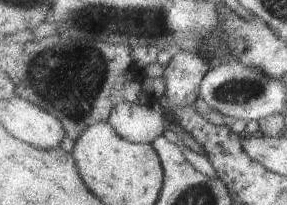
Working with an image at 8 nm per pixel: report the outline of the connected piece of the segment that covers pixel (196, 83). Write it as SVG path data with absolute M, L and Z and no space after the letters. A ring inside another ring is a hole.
M174 52L162 77L166 92L162 97L166 111L173 115L176 106L194 106L200 98L203 80L211 71L209 61L194 52Z

